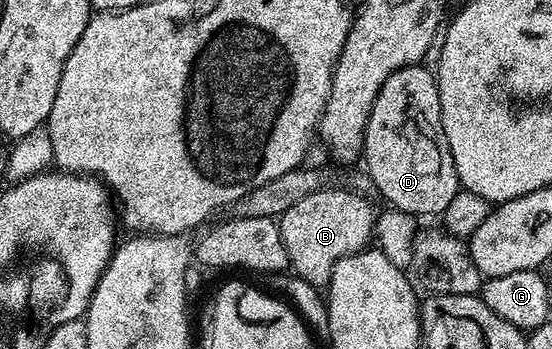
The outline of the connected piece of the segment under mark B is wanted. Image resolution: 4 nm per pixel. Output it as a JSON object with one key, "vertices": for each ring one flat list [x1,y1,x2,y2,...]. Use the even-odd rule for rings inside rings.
{"vertices":[[323,188,304,196,292,204,288,212,277,219,284,248,288,252,289,269,308,284,319,288,329,283,332,272,344,256,359,254,371,245,376,234,376,209,369,201,353,189,330,190]]}

